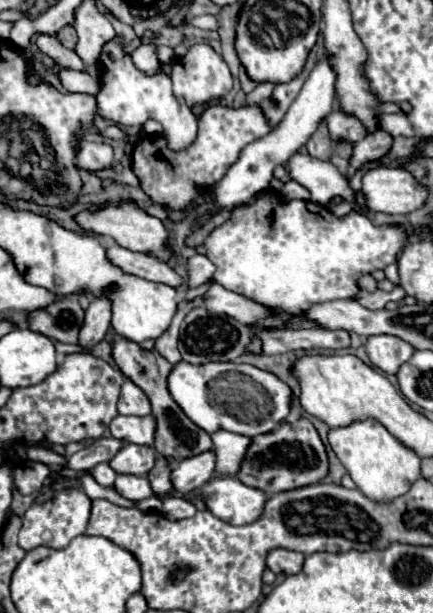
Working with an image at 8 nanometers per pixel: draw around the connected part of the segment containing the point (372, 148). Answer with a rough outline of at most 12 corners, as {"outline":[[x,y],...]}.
{"outline":[[381,129],[355,143],[346,177],[385,156],[392,136]]}

